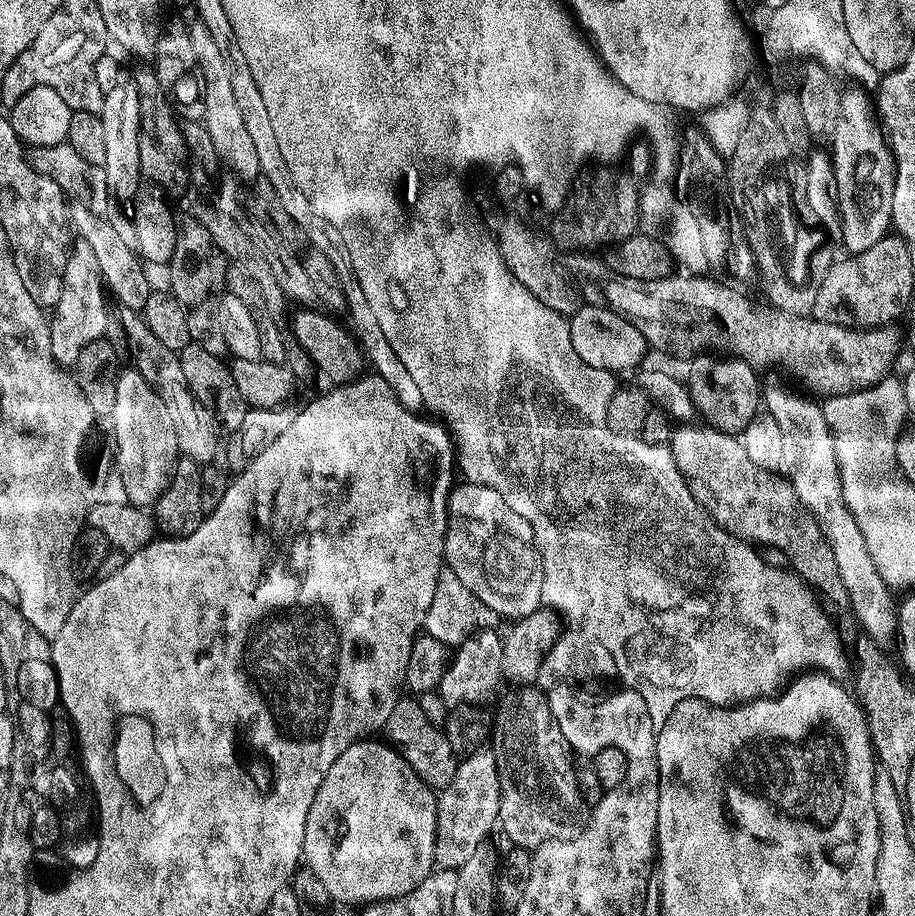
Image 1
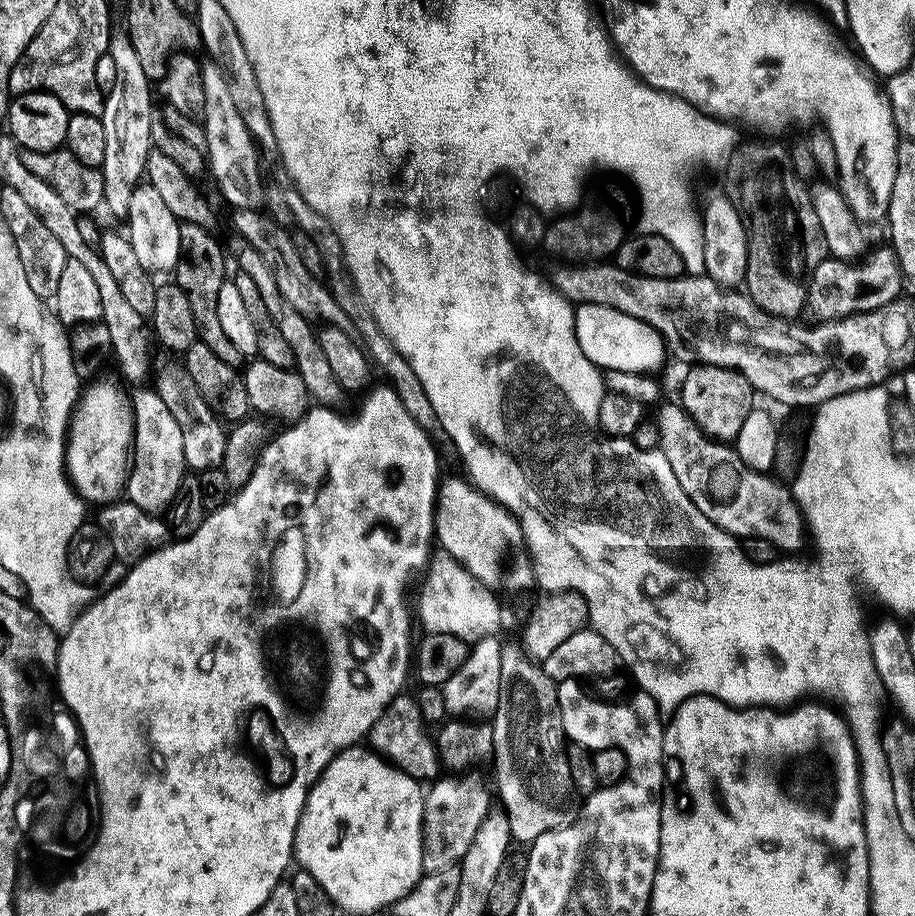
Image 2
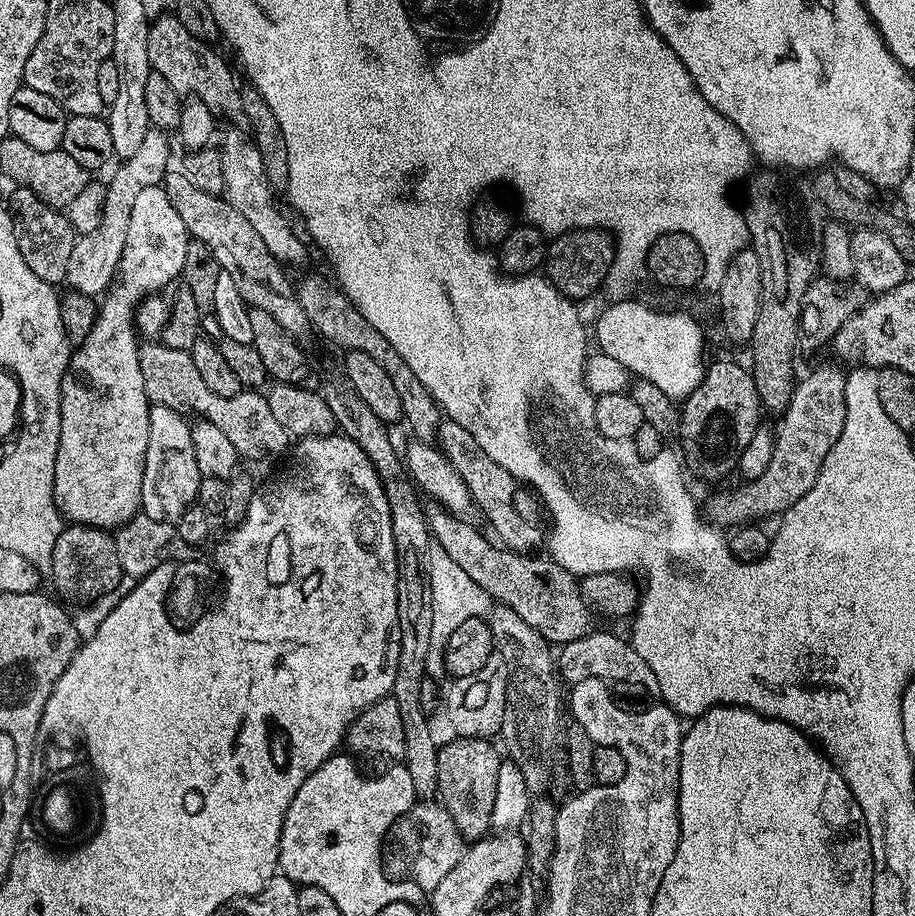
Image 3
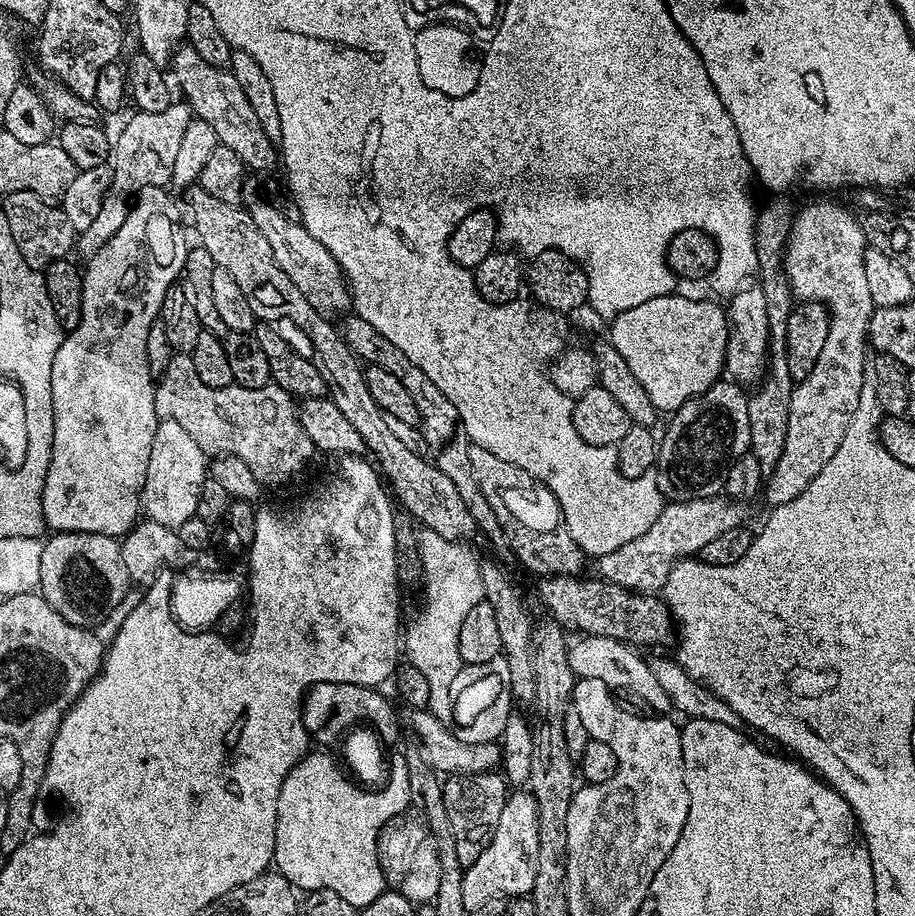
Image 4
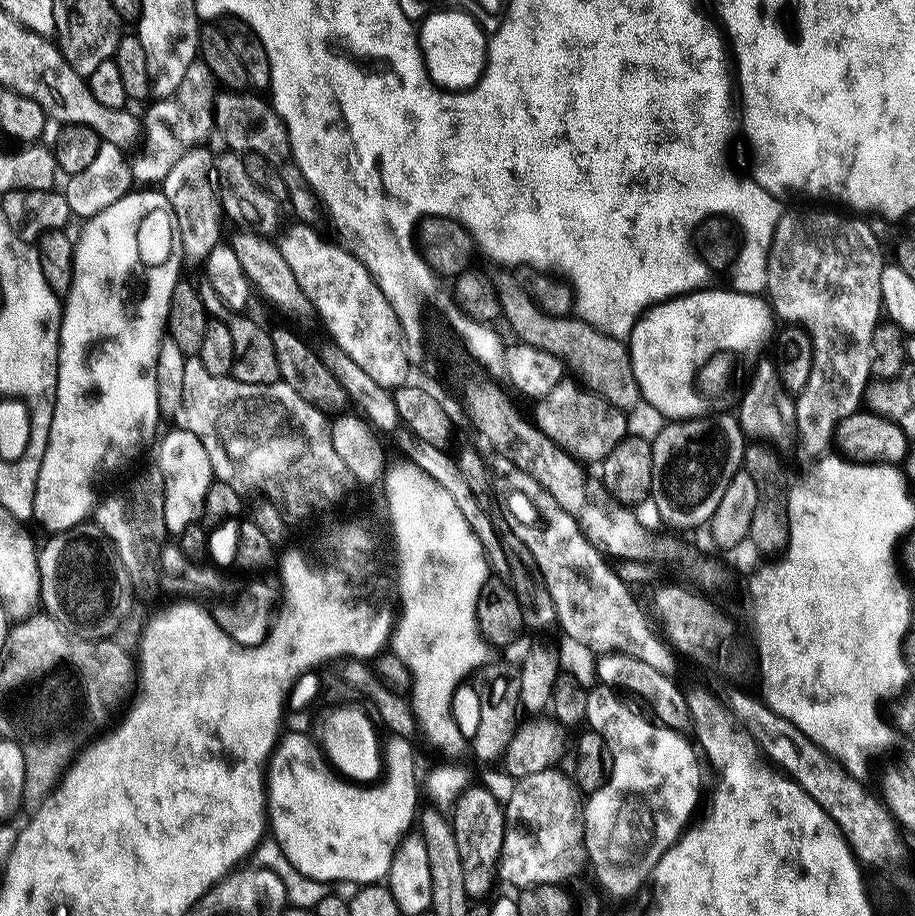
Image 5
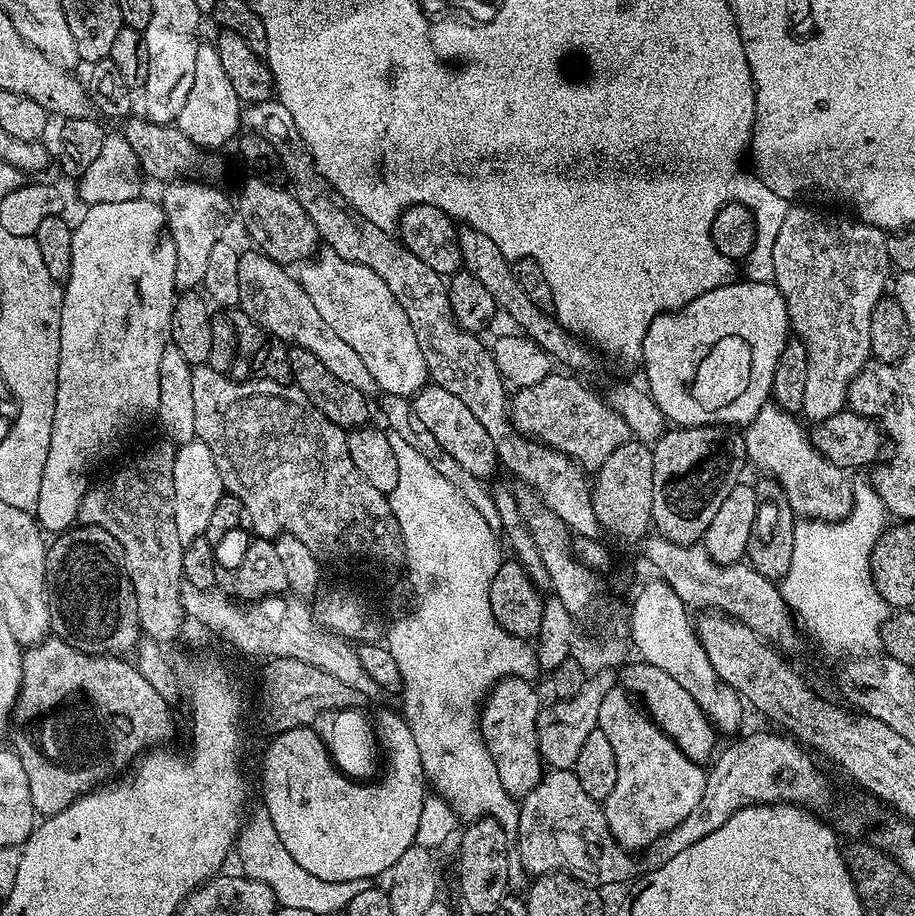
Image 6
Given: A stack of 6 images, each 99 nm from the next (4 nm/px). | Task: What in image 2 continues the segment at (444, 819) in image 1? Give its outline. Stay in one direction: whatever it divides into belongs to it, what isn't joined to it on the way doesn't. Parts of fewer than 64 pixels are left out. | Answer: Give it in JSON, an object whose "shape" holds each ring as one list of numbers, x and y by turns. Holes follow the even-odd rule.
{"shape":[[475,775,452,778,456,780,440,778,427,789,424,797,424,866,428,872,460,862,489,812,488,788,472,776]]}

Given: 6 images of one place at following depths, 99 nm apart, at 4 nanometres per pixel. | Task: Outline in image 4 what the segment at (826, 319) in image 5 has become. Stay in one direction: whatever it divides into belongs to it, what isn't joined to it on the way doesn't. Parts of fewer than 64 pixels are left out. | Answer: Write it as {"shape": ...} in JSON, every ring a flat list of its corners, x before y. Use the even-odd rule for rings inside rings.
{"shape":[[814,202,795,213,792,229,788,235,788,245,784,247,784,275,788,277,788,285,791,286,793,297,797,301,812,300,816,304,823,304,827,308,829,316,832,317,832,321,830,322,830,334,826,334,826,346,822,346,822,354,818,357,818,363,814,366,814,370,810,370,810,374,806,374,806,378,799,381,792,389,790,414,788,415,788,425,786,426,786,450,782,450,782,458,778,458,771,476,767,477,766,487,762,492,762,496,769,500,769,505,775,506,777,504,785,504,786,502,794,502,794,498,798,498,798,494,802,494,806,490,806,486,810,486,810,482,814,482,814,478,818,478,822,466,826,466,826,462,830,462,830,458,834,458,834,450,838,450,842,446,842,438,846,438,846,426,850,426,850,418,854,418,854,410,858,410,858,402,865,395,864,374,866,378,866,362,864,366,864,355,870,352,868,327,874,311,874,305,870,298,870,285,866,282,865,251,866,243,861,221,857,218,857,215,855,218,844,207,830,202]]}

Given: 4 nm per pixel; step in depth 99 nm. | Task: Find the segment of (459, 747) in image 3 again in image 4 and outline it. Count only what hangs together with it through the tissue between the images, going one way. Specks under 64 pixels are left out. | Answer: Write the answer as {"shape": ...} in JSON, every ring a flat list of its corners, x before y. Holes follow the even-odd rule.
{"shape":[[499,771,484,773,462,773,449,775,443,781,446,814,450,822,450,830,454,834,454,850,458,850,458,862,467,866,478,862,478,854,490,846,494,838,494,830,498,826,498,818,502,814,502,806,510,795,509,785]]}

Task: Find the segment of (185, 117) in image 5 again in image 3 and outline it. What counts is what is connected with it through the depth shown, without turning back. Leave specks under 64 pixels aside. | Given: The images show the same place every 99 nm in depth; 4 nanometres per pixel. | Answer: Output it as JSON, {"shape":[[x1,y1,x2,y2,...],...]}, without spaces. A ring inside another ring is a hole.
{"shape":[[149,130,138,150,134,151,132,157,125,159,120,164,121,168,112,176,112,181,107,181,104,193,104,209,102,218,98,222,98,228,93,233,77,235,74,242,74,250,67,259,65,281,67,287,74,292,81,292,87,296,96,298,106,292,113,281,114,275,120,267,122,250,126,246,126,234,130,230,130,210,134,210,134,198,138,198,138,193,146,190,146,186,160,184,163,176,169,171,168,165,168,140,169,137,159,130]]}

